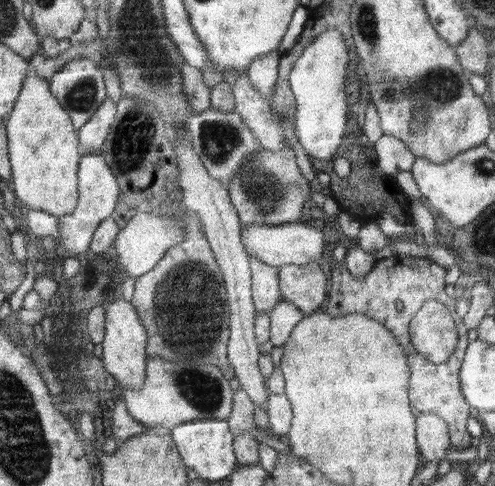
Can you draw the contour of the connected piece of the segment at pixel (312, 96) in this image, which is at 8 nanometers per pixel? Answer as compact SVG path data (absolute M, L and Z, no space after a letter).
M326 30L309 44L291 68L289 84L293 90L297 107L294 113L295 134L308 152L310 158L318 162L330 162L336 158L337 148L346 142L345 127L347 112L354 110L344 92L345 78L350 58L344 36L338 30Z

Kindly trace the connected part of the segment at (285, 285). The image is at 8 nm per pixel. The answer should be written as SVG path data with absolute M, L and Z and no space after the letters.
M308 262L302 266L284 264L278 267L278 279L281 300L294 303L303 316L319 310L326 300L328 280L318 262Z

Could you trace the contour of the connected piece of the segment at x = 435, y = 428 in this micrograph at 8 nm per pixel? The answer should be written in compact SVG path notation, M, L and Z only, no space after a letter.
M419 412L415 423L419 453L427 461L445 457L452 446L446 422L430 412Z

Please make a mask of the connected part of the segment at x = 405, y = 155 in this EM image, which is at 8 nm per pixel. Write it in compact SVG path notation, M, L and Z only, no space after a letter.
M382 136L375 143L376 164L385 174L395 176L412 170L417 159L408 145L394 136Z

